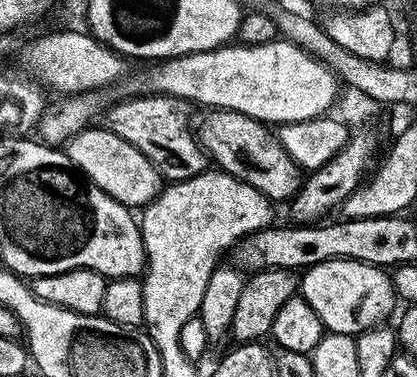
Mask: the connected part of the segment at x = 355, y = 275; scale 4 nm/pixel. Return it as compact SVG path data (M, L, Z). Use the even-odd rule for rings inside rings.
M331 259L307 268L298 283L299 294L318 313L325 332L334 335L361 335L366 329L379 327L398 303L392 276L385 268L353 259Z

